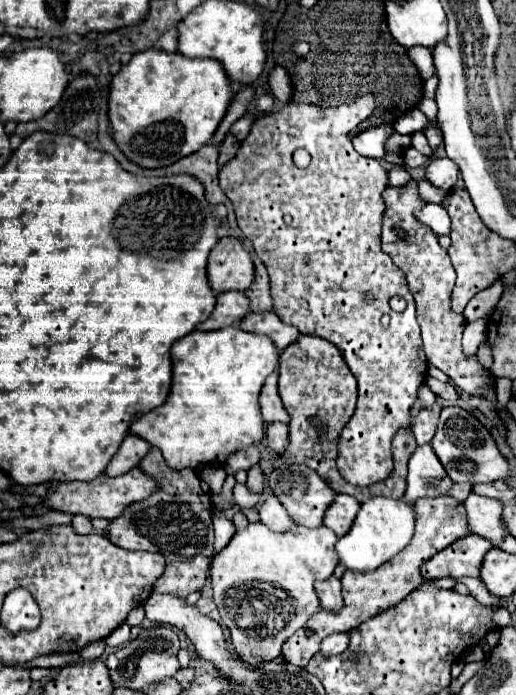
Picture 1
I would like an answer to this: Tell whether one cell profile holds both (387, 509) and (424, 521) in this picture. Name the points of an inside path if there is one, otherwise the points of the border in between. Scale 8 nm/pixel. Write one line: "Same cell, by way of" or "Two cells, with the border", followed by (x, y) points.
Two cells, with the border (381, 565), (388, 562), (390, 557), (404, 550), (405, 546), (408, 546), (409, 542), (413, 539), (415, 527), (414, 505)

